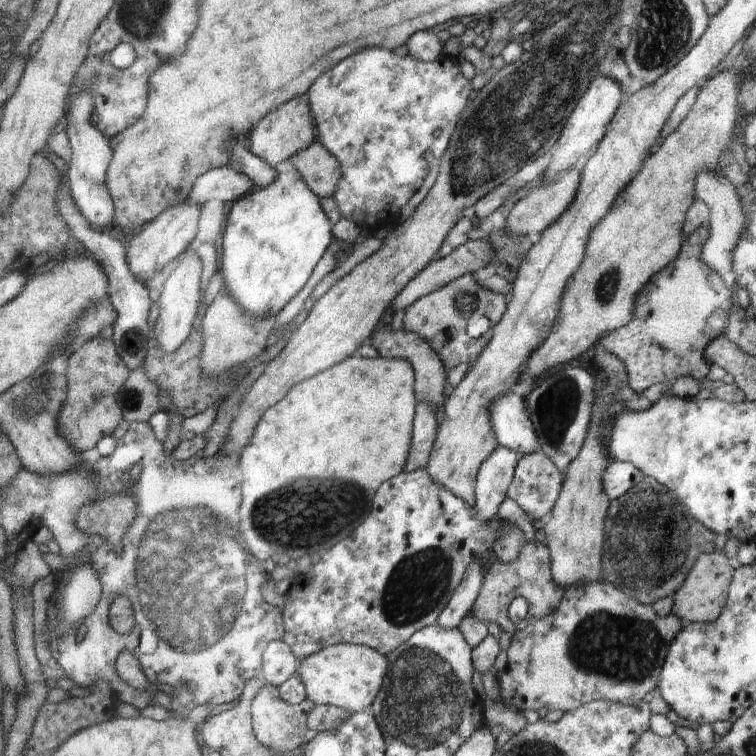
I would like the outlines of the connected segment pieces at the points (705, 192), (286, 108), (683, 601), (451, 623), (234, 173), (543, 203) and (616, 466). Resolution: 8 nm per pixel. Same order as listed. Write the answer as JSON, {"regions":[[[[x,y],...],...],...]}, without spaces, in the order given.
{"regions":[[[[708,172],[697,175],[696,198],[707,203],[712,211],[710,238],[702,248],[702,259],[718,274],[730,272],[732,270],[732,252],[734,252],[734,248],[736,248],[736,244],[747,226],[740,205],[740,196],[737,195],[734,185],[726,177],[720,176],[719,172]]],[[[304,96],[288,101],[272,113],[268,113],[247,135],[250,138],[249,151],[258,158],[265,160],[271,169],[278,170],[290,162],[295,154],[302,153],[314,142],[314,126],[312,114]]],[[[714,550],[698,558],[700,562],[691,570],[681,588],[673,594],[673,609],[671,614],[676,615],[684,623],[709,623],[718,620],[727,606],[727,594],[730,590],[732,566],[730,560],[724,556],[722,550]]],[[[480,557],[468,568],[456,594],[451,598],[448,606],[443,610],[436,624],[445,629],[458,629],[462,619],[470,614],[479,590],[483,583]]],[[[228,164],[200,176],[186,202],[199,207],[210,200],[232,202],[250,192],[251,186],[252,181],[246,175]]],[[[571,170],[568,173],[563,173],[553,183],[544,183],[531,188],[528,195],[516,202],[510,211],[502,232],[505,231],[510,235],[526,236],[534,244],[544,230],[564,214],[567,206],[574,200],[580,179],[581,171]]],[[[612,460],[604,470],[604,490],[607,491],[608,498],[618,498],[628,492],[636,482],[640,482],[642,477],[642,472],[633,464]]]]}

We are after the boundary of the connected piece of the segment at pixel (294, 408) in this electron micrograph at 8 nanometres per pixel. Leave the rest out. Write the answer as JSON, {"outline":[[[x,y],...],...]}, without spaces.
{"outline":[[[356,354],[348,357],[338,365],[331,366],[324,372],[294,385],[287,396],[272,405],[262,420],[256,425],[251,441],[241,450],[238,456],[239,467],[243,474],[242,480],[242,506],[239,509],[240,528],[243,539],[248,543],[248,550],[252,550],[254,560],[265,561],[267,558],[288,555],[298,559],[314,552],[322,553],[330,550],[346,537],[356,533],[363,524],[364,519],[371,513],[374,505],[374,496],[383,482],[390,481],[398,473],[402,473],[406,466],[407,456],[410,453],[412,440],[412,420],[415,420],[414,408],[418,408],[418,399],[415,397],[415,369],[404,359],[385,359],[378,357],[369,359]]]}

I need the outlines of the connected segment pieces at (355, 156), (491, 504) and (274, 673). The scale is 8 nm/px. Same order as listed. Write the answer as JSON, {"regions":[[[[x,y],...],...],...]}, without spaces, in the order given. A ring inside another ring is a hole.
{"regions":[[[[372,48],[372,50],[364,50],[364,54],[354,54],[352,58],[348,58],[348,62],[340,62],[340,66],[336,66],[336,70],[328,70],[328,74],[324,74],[324,78],[320,78],[320,82],[316,82],[316,86],[312,86],[312,94],[308,94],[311,99],[312,114],[315,114],[316,126],[319,127],[320,142],[341,164],[341,180],[337,185],[337,192],[334,196],[341,216],[353,220],[362,231],[366,228],[376,228],[380,224],[386,224],[388,220],[396,218],[400,214],[400,208],[412,198],[412,194],[420,188],[420,184],[424,182],[426,174],[428,174],[428,156],[440,159],[450,144],[451,134],[455,132],[454,126],[459,122],[460,114],[464,113],[464,106],[468,102],[468,94],[470,94],[470,80],[466,80],[458,68],[458,60],[456,57],[442,54],[440,59],[432,62],[422,62],[419,59],[412,58],[409,54],[406,58],[396,56],[390,50],[384,48]],[[440,128],[440,136],[434,138],[434,130]]],[[[500,445],[483,462],[477,475],[474,502],[481,517],[489,519],[497,514],[500,504],[507,496],[508,487],[513,482],[520,457],[517,452]]],[[[272,641],[262,653],[263,670],[261,677],[279,687],[298,672],[300,662],[284,641]]]]}

